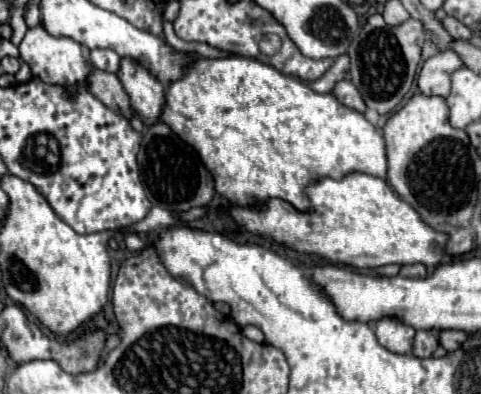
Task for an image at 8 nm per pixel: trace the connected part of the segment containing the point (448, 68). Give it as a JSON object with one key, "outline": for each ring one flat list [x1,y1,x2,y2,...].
{"outline":[[438,52,428,58,418,76,418,90,426,96,442,96,450,94,450,74,458,70,462,60,456,52]]}

